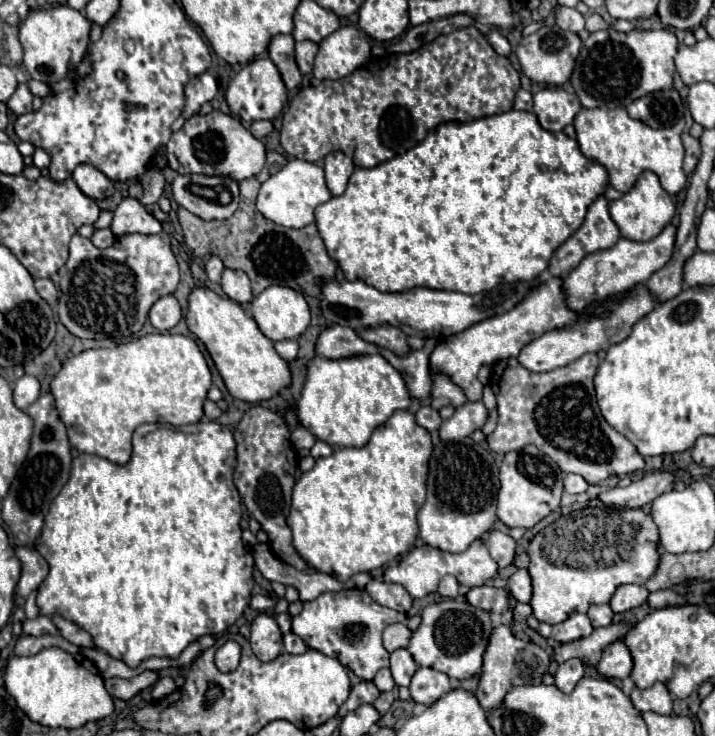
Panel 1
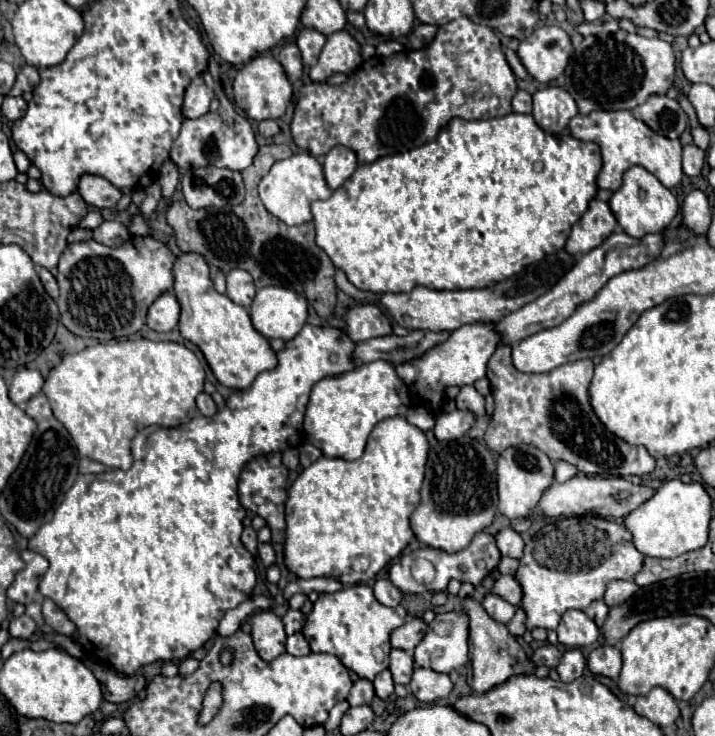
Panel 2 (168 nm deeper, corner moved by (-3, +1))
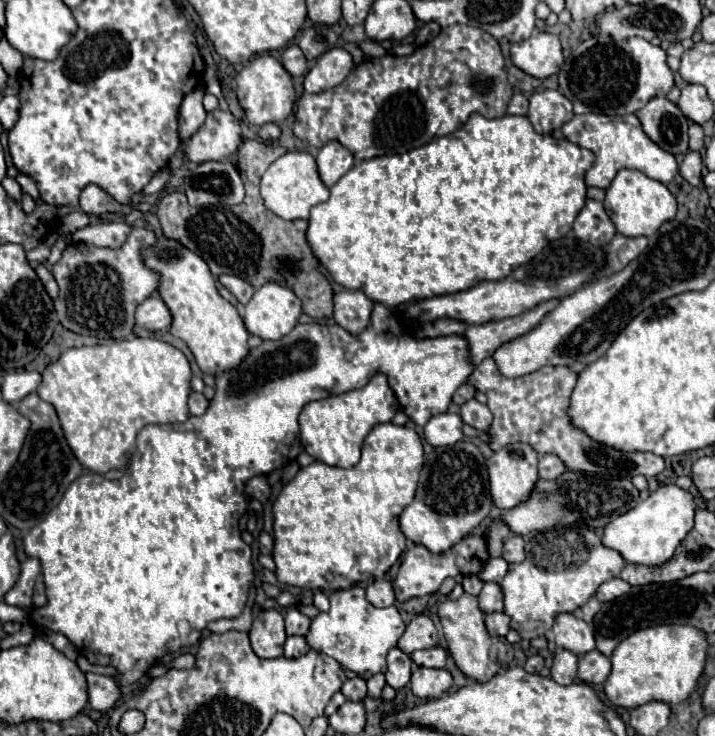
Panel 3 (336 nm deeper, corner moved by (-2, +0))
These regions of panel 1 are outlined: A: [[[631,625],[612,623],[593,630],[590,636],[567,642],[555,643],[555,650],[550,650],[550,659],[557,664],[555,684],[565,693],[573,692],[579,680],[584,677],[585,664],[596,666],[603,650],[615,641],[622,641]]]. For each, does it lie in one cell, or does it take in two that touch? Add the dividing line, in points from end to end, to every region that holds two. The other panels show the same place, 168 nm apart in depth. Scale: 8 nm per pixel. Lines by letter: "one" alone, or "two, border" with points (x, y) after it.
A: two, border (584, 664), (578, 657), (572, 657), (559, 665)

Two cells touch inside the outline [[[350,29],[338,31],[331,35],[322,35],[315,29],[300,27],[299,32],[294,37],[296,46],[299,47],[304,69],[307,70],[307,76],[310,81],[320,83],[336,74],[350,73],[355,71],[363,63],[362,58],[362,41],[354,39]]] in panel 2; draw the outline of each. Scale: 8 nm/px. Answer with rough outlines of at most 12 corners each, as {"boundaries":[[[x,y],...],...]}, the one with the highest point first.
{"boundaries":[[[300,27],[293,40],[304,69],[312,68],[326,44],[326,36]],[[345,29],[326,36],[307,70],[320,83],[363,63],[362,41]]]}

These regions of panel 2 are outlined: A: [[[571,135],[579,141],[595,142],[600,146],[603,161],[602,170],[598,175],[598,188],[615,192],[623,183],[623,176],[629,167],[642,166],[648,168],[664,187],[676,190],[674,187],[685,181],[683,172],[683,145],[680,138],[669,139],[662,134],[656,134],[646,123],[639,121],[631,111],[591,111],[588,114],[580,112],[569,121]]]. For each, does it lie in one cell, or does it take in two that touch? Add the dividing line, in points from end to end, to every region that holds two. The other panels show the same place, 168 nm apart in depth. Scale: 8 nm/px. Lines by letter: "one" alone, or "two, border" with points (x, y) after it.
A: one

